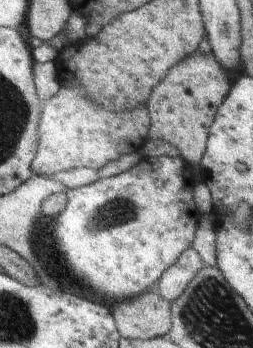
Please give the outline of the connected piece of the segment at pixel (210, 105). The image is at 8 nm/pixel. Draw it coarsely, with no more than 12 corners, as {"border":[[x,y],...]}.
{"border":[[197,51],[146,104],[149,138],[178,148],[197,180],[233,74]]}

